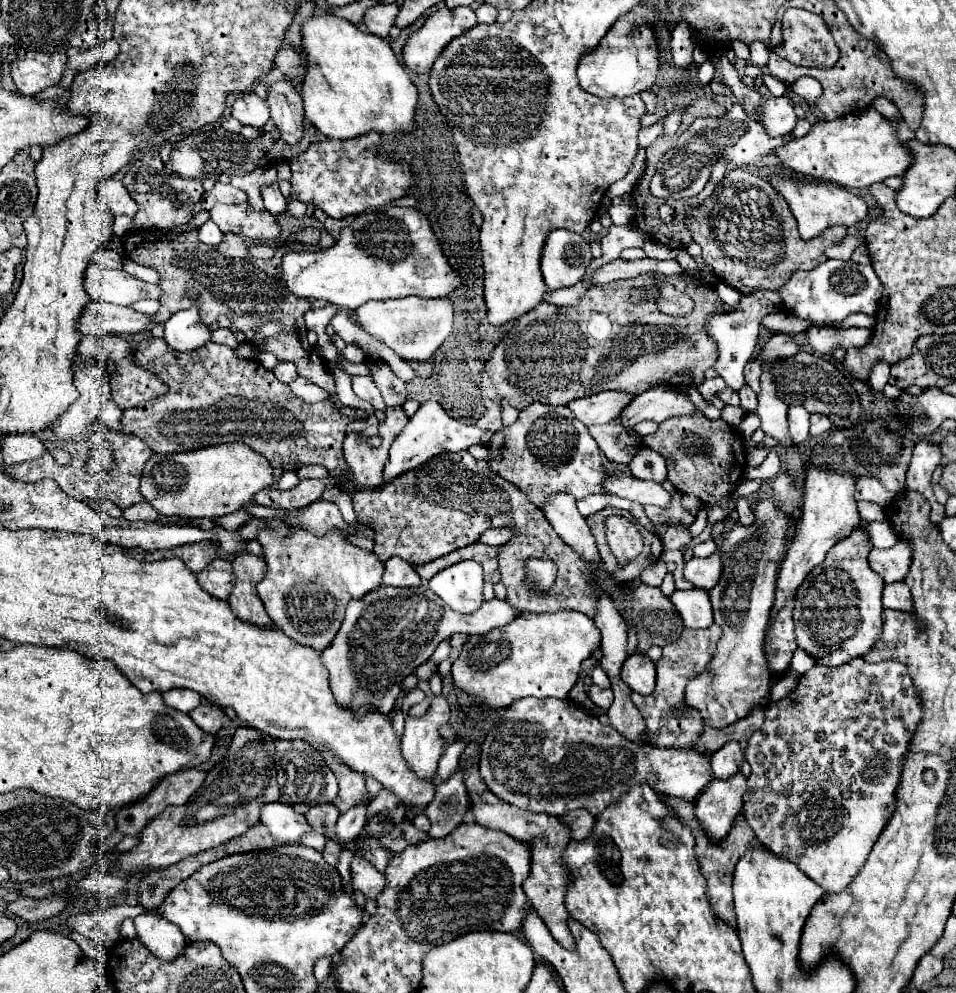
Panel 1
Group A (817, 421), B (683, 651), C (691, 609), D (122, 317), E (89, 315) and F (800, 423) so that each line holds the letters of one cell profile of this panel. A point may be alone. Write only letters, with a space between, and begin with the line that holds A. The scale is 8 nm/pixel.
A
B
C
D E
F

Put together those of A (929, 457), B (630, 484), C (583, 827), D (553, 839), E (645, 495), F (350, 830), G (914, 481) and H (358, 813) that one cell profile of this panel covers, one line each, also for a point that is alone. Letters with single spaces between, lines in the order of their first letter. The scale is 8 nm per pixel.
A G
B E
C
D
F H

